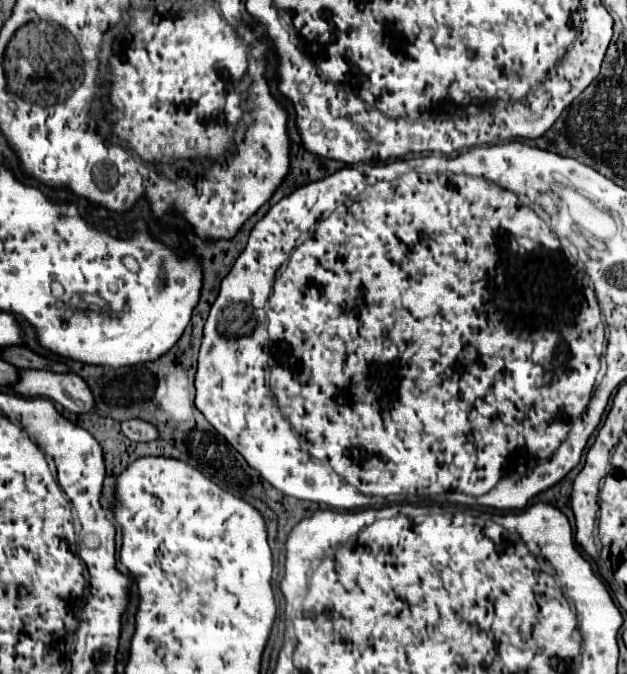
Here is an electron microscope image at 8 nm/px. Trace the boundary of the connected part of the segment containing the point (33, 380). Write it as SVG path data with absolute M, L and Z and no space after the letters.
M20 370L20 382L14 386L14 392L22 396L50 398L76 414L90 412L94 408L92 390L76 374L54 374L48 370Z

